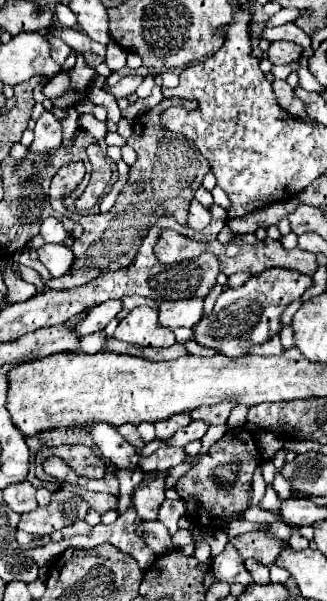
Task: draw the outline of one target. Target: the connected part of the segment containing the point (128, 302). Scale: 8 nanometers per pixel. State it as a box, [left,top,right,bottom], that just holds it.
[122,296,158,314]

